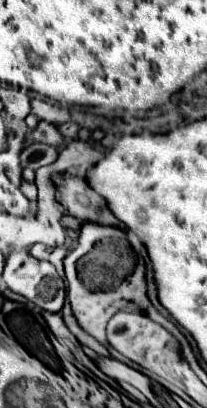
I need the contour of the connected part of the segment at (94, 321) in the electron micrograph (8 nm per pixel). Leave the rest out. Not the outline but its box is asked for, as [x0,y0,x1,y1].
[65,222,187,346]

